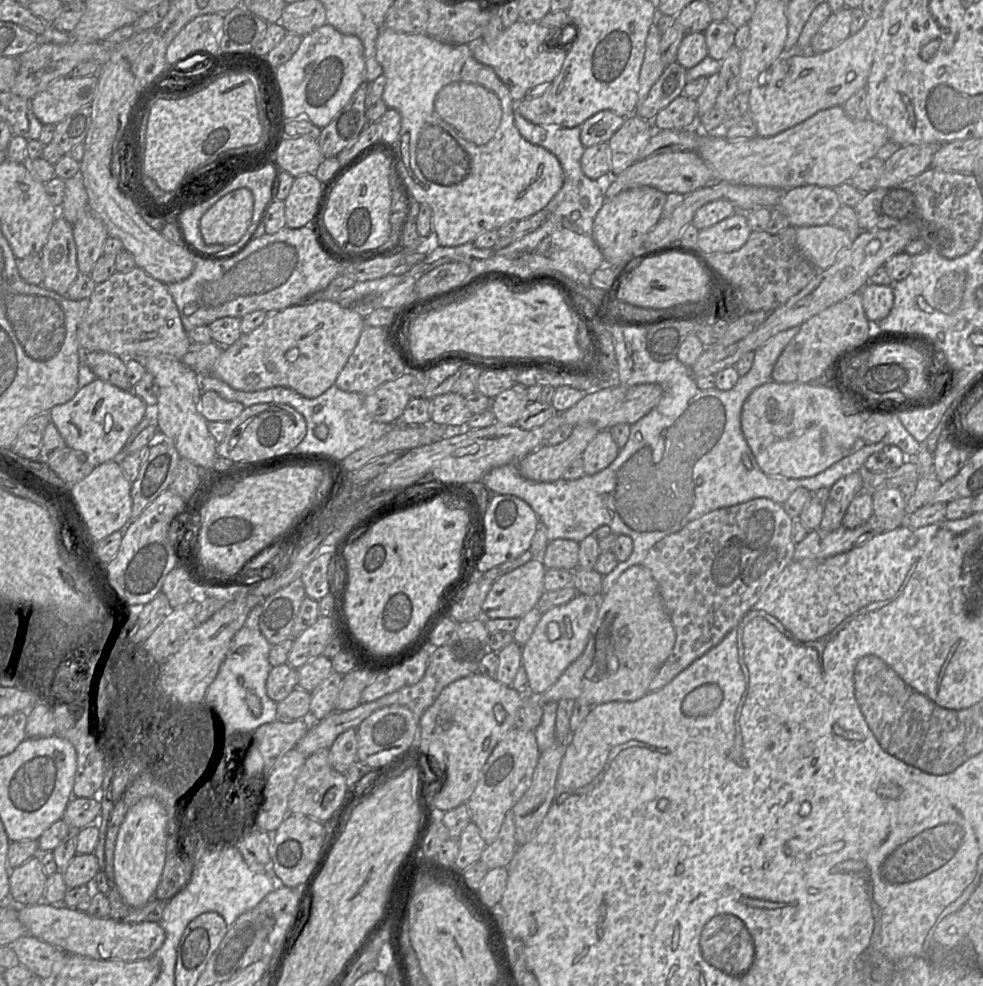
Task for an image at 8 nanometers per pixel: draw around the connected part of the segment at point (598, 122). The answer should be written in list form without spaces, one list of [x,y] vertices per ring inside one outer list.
[[[611,110],[599,111],[581,124],[581,143],[584,147],[590,147],[601,142],[608,142],[624,120],[625,117]]]

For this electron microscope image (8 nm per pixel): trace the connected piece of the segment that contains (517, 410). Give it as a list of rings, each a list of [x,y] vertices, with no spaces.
[[[515,383],[492,399],[490,409],[495,415],[496,422],[515,425],[529,403],[528,387]]]

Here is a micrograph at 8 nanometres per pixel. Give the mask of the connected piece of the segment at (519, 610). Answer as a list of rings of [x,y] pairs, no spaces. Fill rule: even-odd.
[[[540,557],[499,577],[492,583],[491,589],[482,605],[482,617],[485,620],[498,618],[520,619],[537,606],[544,589],[544,576],[547,568]]]

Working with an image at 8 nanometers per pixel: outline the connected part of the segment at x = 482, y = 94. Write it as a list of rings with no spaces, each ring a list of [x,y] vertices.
[[[453,82],[444,86],[436,96],[434,109],[465,140],[476,145],[484,145],[494,137],[502,118],[498,96],[479,84],[468,82]]]

